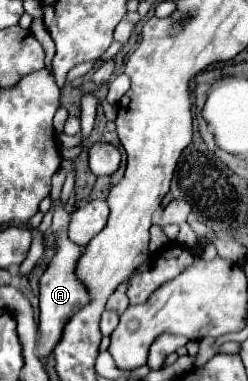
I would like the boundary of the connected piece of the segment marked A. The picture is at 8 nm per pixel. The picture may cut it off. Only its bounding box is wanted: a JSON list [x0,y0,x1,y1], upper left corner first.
[38,204,90,360]

